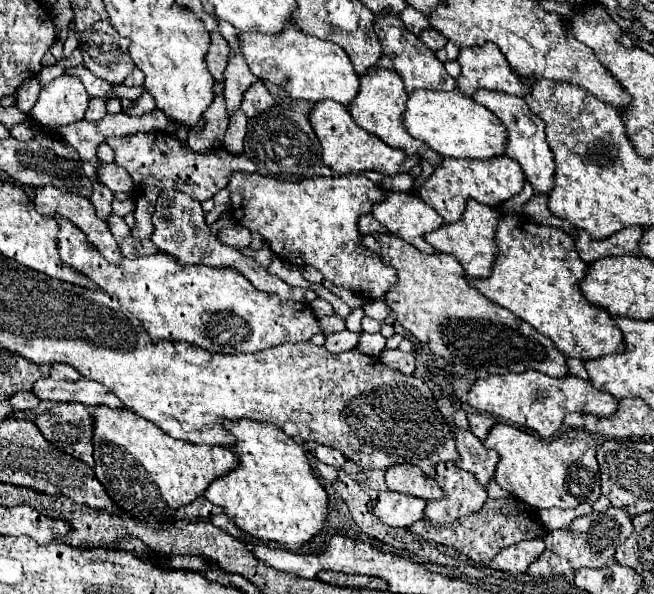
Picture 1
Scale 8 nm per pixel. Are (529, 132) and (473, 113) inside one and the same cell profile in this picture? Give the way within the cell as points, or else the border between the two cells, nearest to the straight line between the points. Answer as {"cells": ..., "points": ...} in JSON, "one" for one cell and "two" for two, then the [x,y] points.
{"cells":"two","points":[[472,97],[472,100],[491,110],[504,125],[506,129],[505,155]]}

